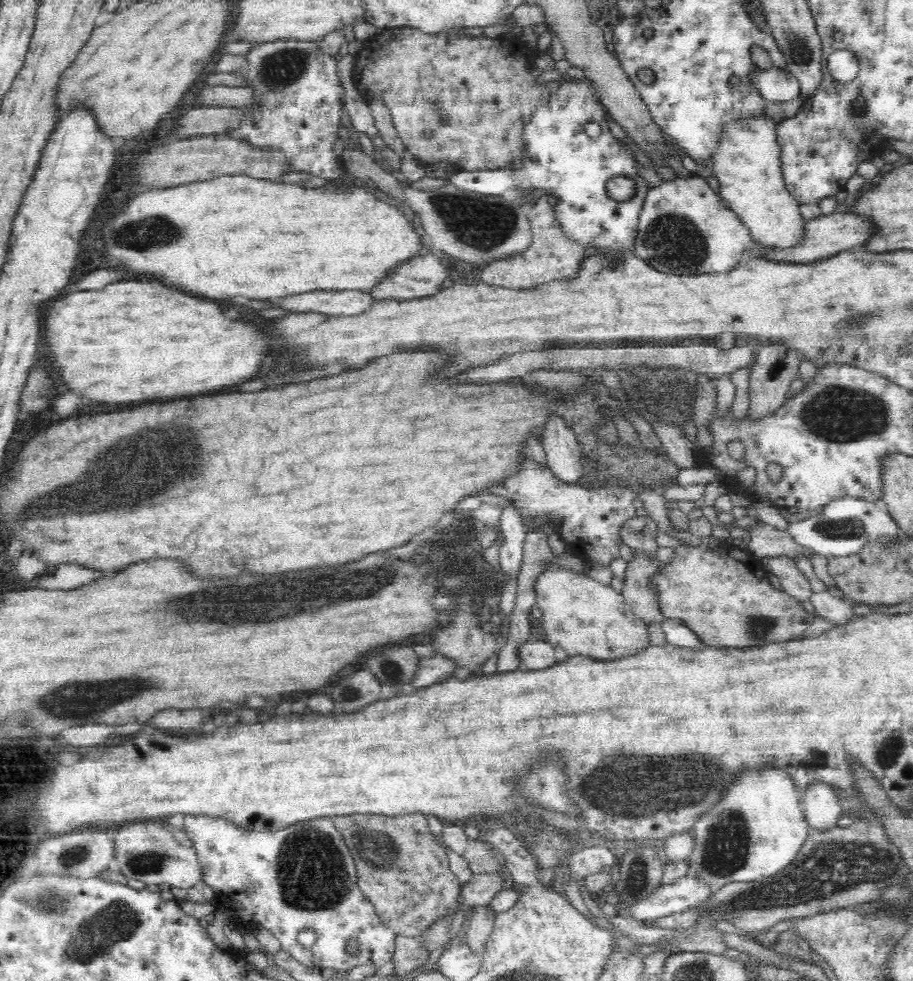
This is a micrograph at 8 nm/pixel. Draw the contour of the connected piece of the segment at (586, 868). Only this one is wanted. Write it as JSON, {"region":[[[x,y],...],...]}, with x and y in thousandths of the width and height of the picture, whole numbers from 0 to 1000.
{"region":[[[648,862],[636,867],[630,867],[622,876],[623,885],[628,894],[642,895],[657,886],[675,888],[679,882],[679,875],[675,874],[663,862]]]}

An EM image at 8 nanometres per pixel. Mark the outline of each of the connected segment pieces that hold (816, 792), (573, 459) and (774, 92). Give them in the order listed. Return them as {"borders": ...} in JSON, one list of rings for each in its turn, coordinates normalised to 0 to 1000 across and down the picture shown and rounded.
{"borders":[[[[889,801],[875,815],[882,837],[888,846],[903,848],[916,843],[916,837],[922,831],[913,808],[906,801]]],[[[602,434],[602,446],[598,446],[598,476],[618,493],[635,494],[642,485],[639,461],[634,451],[624,438],[616,438],[616,434]]],[[[848,68],[832,71],[824,83],[832,91],[832,96],[843,104],[863,104],[877,99],[875,82],[863,72]]]]}

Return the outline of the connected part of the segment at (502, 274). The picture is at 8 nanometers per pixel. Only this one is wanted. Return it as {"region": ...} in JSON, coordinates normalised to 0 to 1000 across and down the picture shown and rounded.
{"region":[[[594,200],[589,207],[583,212],[577,212],[575,217],[582,234],[582,250],[578,255],[574,259],[561,263],[561,265],[550,265],[533,269],[525,284],[517,280],[517,283],[512,284],[512,287],[530,287],[554,294],[567,294],[589,292],[589,290],[596,290],[596,287],[602,287],[602,285],[611,285],[611,283],[616,285],[616,283],[629,281],[631,275],[635,273],[634,269],[640,265],[639,258],[641,253],[636,253],[636,251],[617,243],[614,234],[608,228],[605,212],[600,204]]]}

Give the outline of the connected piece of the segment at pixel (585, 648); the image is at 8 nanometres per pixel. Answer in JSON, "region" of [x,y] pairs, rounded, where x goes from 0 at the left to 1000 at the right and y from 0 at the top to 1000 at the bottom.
{"region":[[[612,579],[596,583],[587,593],[587,616],[595,625],[594,634],[599,643],[598,654],[616,661],[623,670],[637,670],[646,674],[668,676],[681,674],[712,659],[710,635],[694,627],[681,606],[675,604],[668,597],[656,595],[642,584],[631,585]]]}

